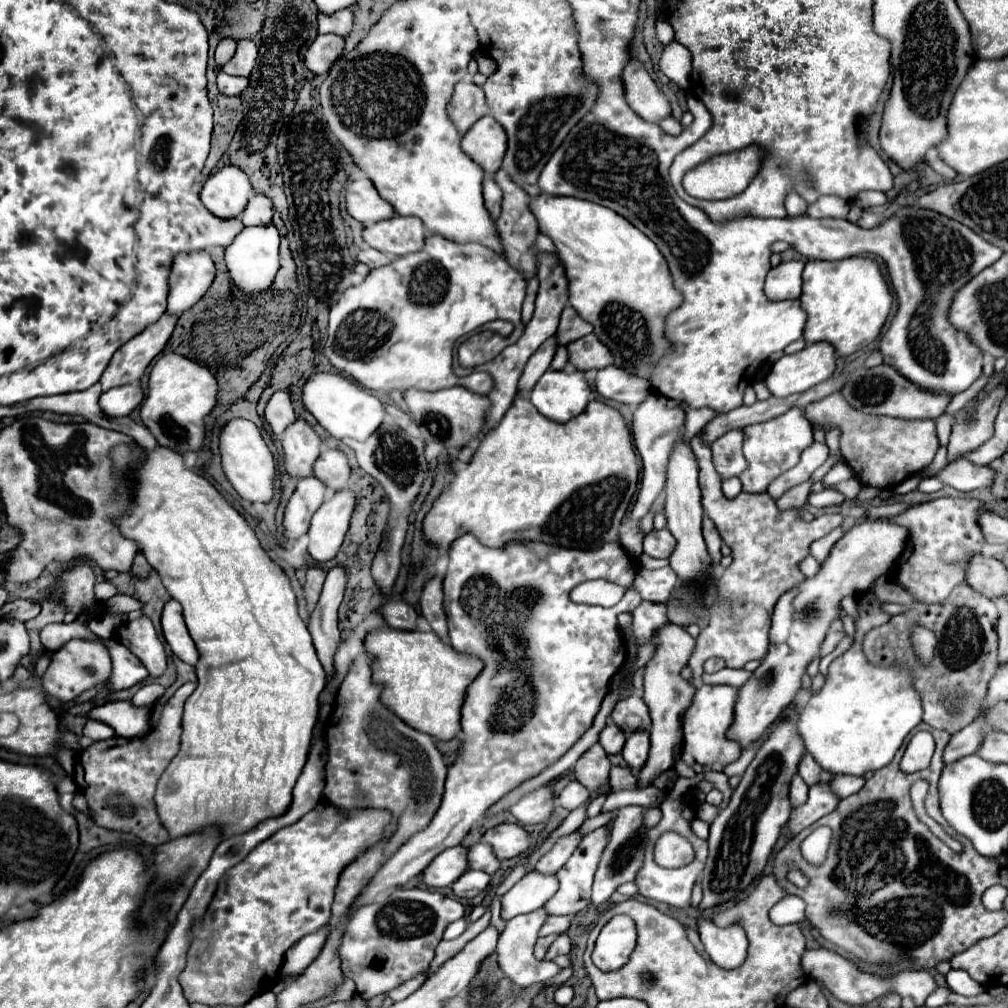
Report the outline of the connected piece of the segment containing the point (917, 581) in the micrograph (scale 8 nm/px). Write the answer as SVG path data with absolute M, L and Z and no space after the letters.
M933 499L893 517L891 521L909 529L907 547L895 567L895 579L919 601L943 601L953 587L965 583L965 563L969 555L981 553L983 549L985 539L977 527L977 515L981 511L985 511L985 505L977 499Z

